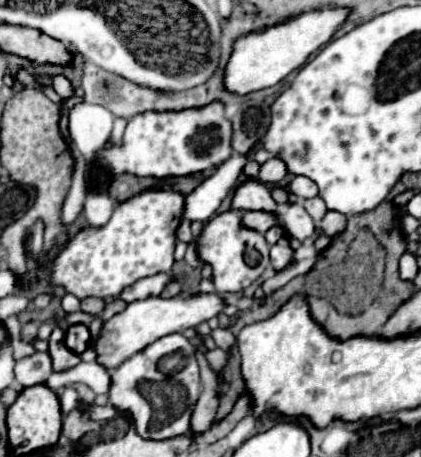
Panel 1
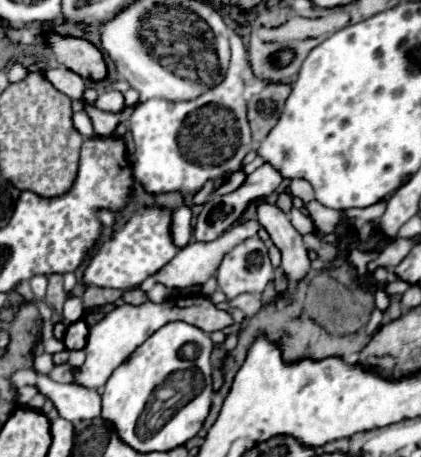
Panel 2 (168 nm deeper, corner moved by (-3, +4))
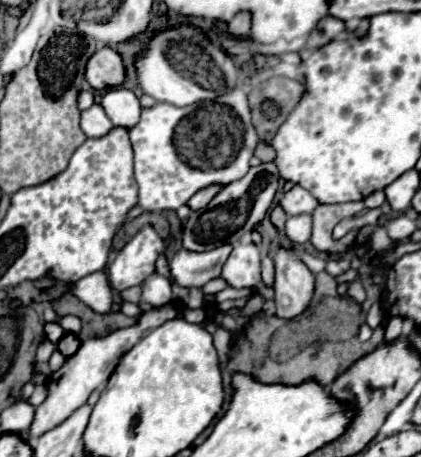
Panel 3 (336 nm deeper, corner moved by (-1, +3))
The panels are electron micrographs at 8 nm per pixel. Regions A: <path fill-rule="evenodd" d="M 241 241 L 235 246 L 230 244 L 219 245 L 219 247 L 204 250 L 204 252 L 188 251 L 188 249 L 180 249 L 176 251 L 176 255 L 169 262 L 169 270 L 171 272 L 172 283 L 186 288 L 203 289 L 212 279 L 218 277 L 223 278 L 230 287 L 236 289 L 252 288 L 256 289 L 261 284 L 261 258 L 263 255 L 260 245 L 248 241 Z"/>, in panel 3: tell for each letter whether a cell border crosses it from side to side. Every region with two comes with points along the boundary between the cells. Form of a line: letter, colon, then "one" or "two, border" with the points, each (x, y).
A: two, border (233, 246), (223, 263), (221, 276)

